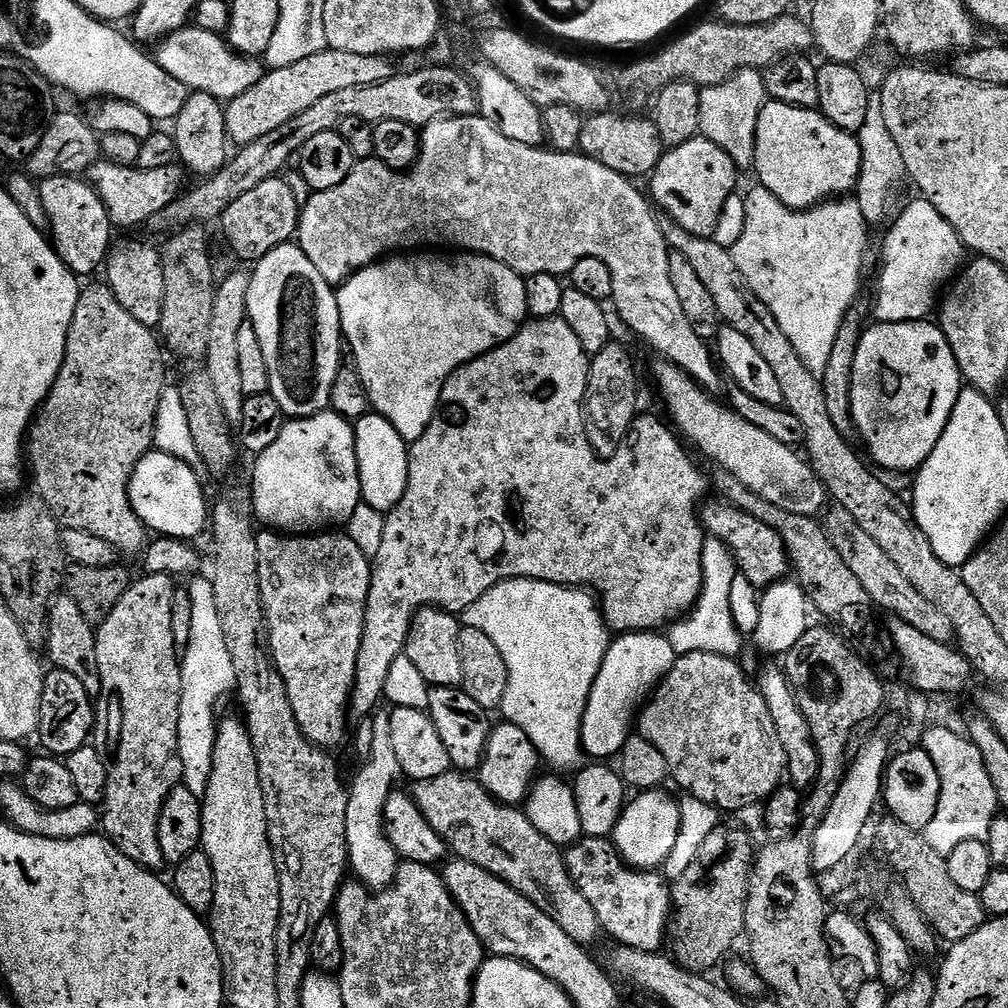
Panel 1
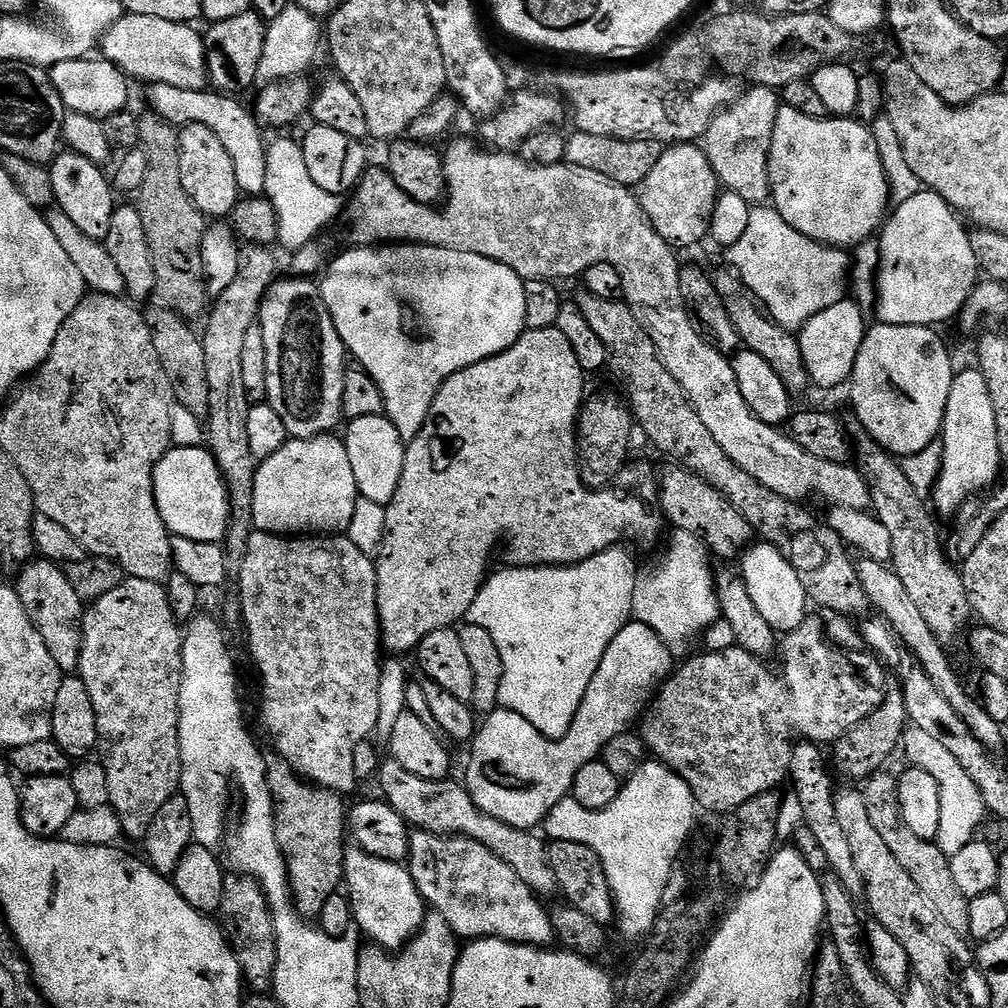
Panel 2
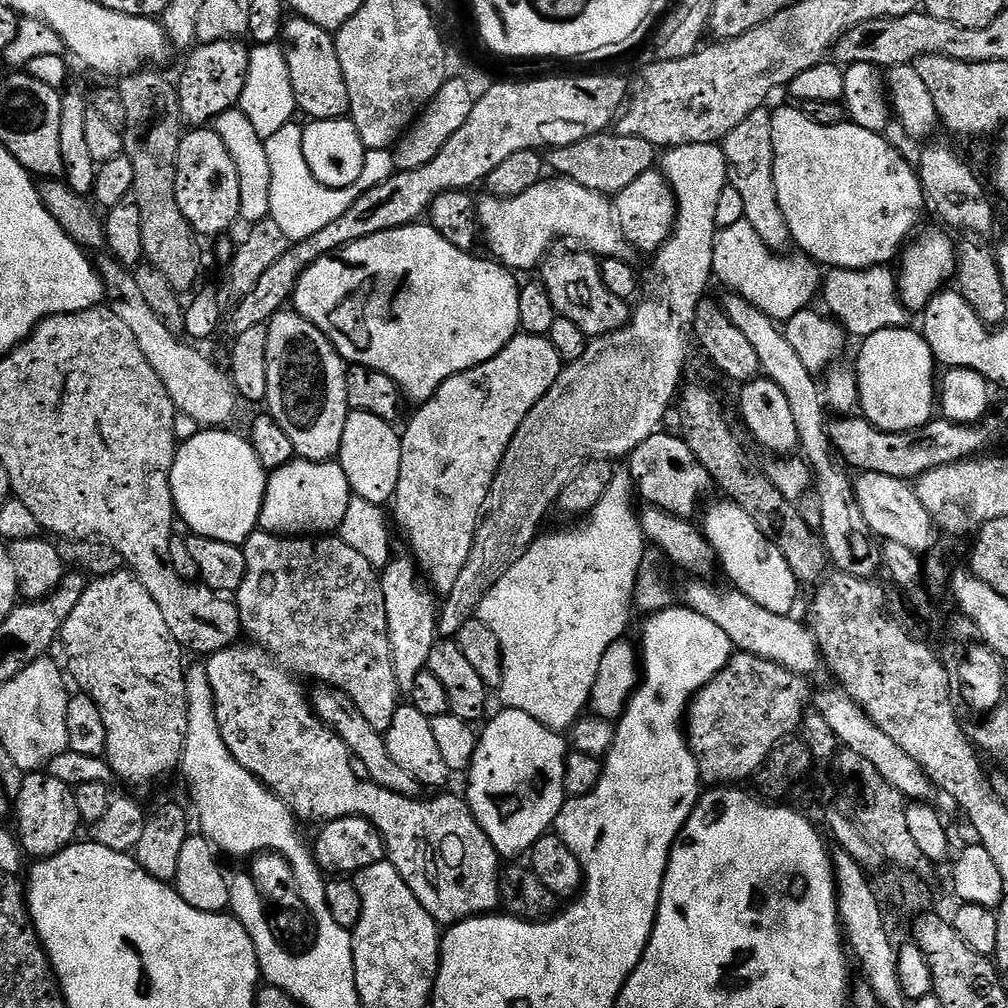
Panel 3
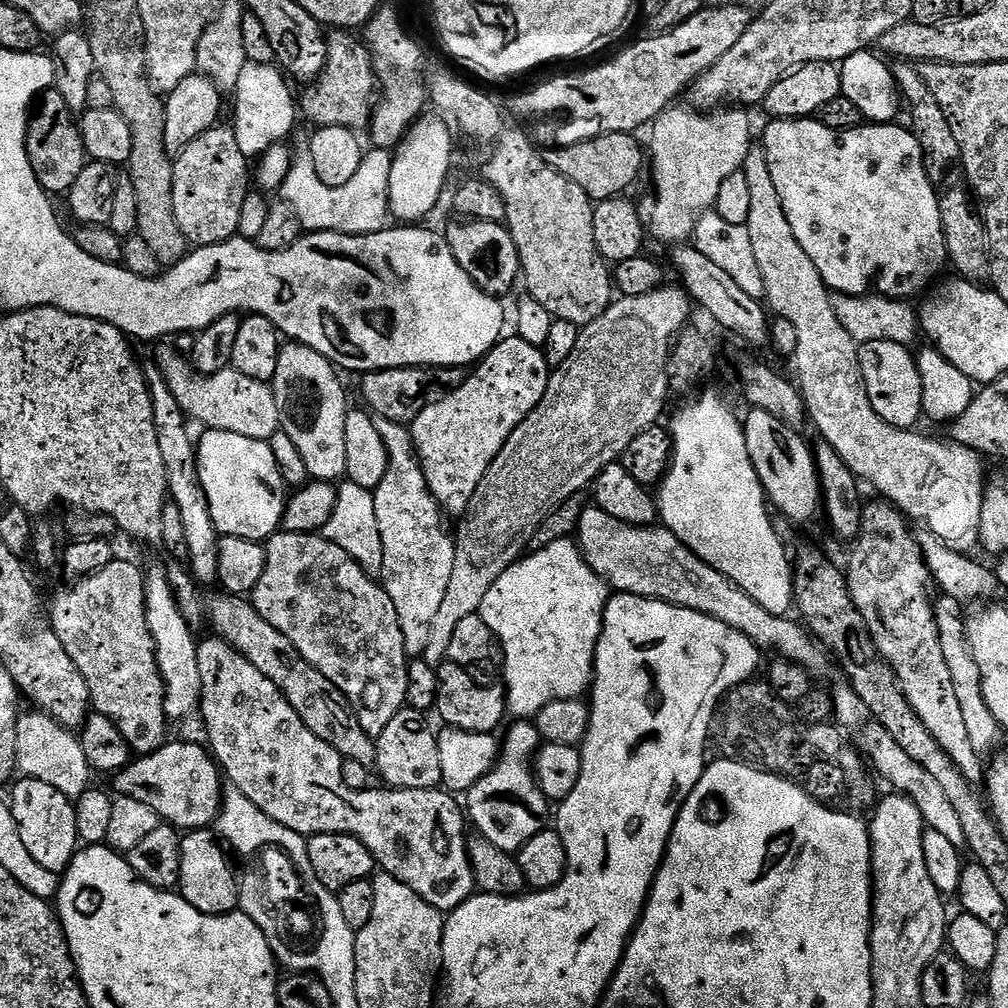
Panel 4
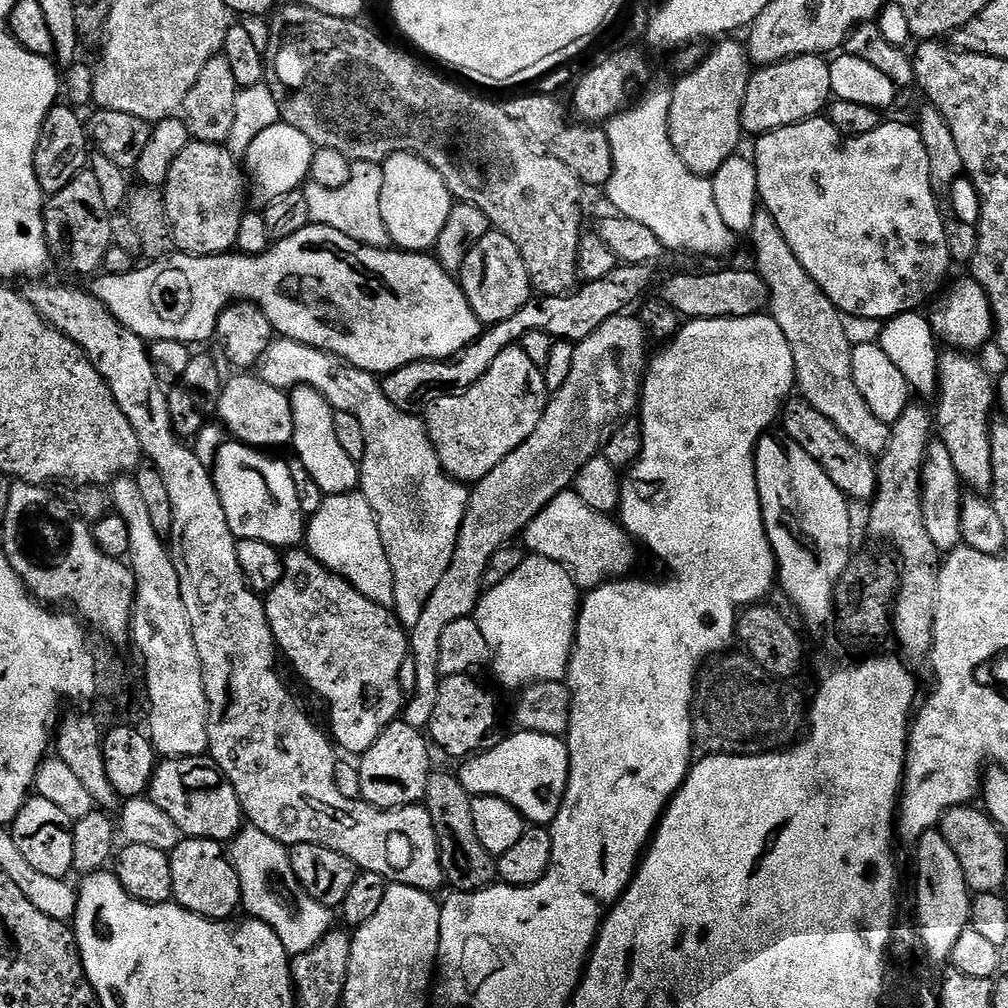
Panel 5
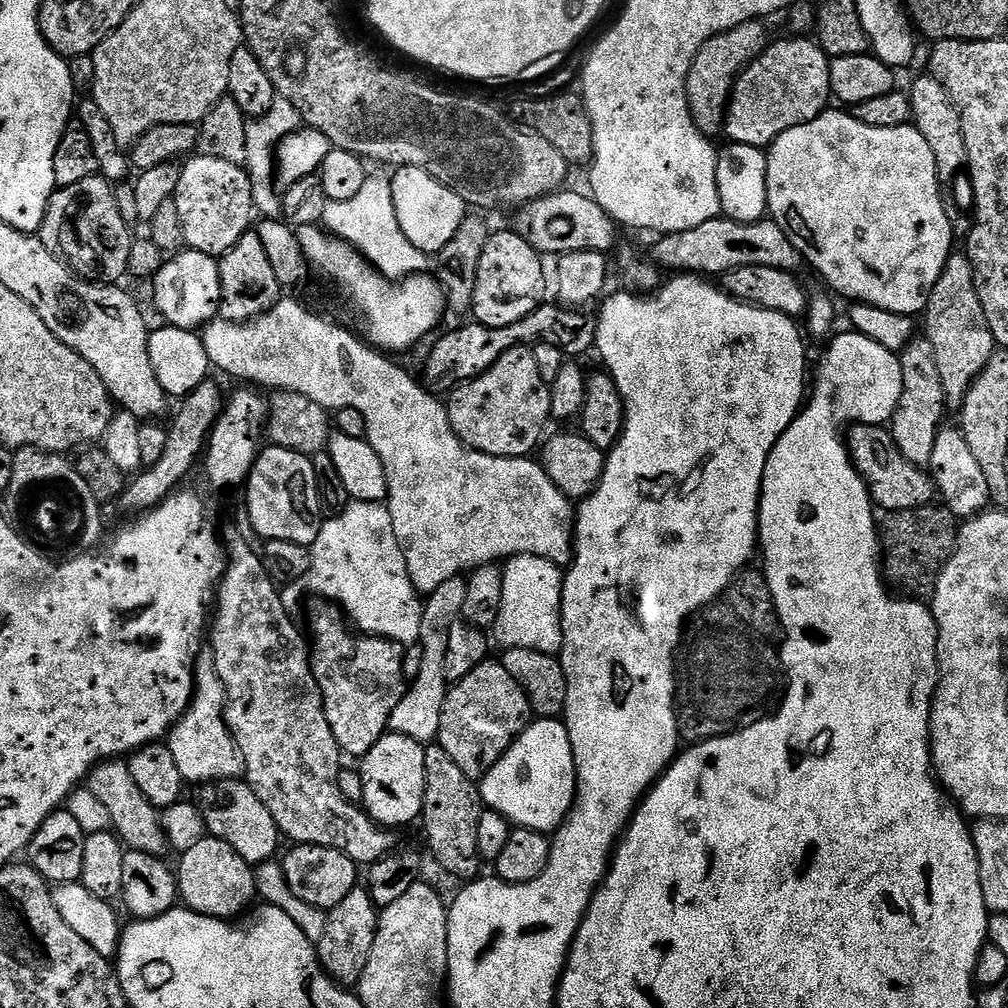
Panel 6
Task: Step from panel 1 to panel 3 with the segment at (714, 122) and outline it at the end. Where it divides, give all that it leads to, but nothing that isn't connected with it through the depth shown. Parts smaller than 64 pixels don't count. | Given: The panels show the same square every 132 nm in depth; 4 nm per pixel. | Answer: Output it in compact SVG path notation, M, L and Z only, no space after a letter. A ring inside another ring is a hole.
M767 107L754 110L742 126L734 126L734 130L729 136L724 137L722 147L728 159L728 182L734 190L738 190L745 206L744 219L754 226L758 238L766 242L766 246L773 252L783 253L784 247L792 244L792 235L786 226L786 214L782 214L782 206L778 206L778 190L774 190L774 142L772 141L772 112Z

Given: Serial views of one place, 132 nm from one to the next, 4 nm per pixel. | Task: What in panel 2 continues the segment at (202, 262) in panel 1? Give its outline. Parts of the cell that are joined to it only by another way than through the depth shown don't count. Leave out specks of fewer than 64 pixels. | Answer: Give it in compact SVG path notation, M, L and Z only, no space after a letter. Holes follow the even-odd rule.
M155 114L141 115L140 143L147 158L145 181L136 193L151 260L154 262L155 297L161 305L185 319L203 317L210 304L207 276L202 266L202 238L206 218L190 202L182 186L180 136L177 125Z

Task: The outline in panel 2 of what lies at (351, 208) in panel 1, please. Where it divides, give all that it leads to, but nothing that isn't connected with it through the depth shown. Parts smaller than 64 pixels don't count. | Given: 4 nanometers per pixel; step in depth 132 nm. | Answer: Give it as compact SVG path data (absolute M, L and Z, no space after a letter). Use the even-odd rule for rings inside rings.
M456 140L449 146L448 152L443 153L448 194L442 207L414 202L414 198L398 190L394 178L383 167L369 167L354 189L353 200L349 199L346 204L348 228L352 231L351 243L356 246L379 246L393 242L429 244L446 250L462 250L466 254L482 254L482 258L510 266L510 270L514 270L514 274L525 281L561 282L571 276L580 278L586 269L594 266L594 262L610 262L610 266L614 266L622 278L623 301L632 309L634 318L638 318L646 334L650 334L662 366L674 374L674 382L682 386L686 398L694 406L698 418L702 418L703 424L710 429L710 434L714 434L718 446L722 446L728 457L742 466L750 478L787 500L808 502L811 496L817 496L832 508L858 512L865 511L871 505L866 482L855 467L822 462L822 458L806 454L806 450L802 450L802 446L798 446L787 431L762 422L750 410L750 406L746 406L746 398L742 398L742 390L738 390L738 378L732 369L731 359L725 353L714 350L714 346L706 346L706 342L702 342L694 330L690 309L680 289L681 261L676 261L677 253L672 245L656 233L633 189L623 188L602 174L574 168L570 164L555 164L545 168L528 164L518 154L489 150L473 140Z

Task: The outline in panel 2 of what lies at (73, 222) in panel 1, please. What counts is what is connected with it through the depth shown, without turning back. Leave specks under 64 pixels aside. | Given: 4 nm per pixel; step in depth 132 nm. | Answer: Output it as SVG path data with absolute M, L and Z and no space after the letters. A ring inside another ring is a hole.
M67 150L61 151L48 168L50 182L54 182L55 207L62 209L82 234L101 242L110 234L110 218L118 207L109 173L104 171L101 165L90 162L90 158Z

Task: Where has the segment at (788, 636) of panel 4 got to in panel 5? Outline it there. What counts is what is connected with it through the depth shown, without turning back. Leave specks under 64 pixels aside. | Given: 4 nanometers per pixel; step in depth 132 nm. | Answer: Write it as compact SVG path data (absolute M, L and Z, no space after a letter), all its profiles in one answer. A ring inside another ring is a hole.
M574 490L555 496L548 505L532 519L531 551L563 564L574 573L581 589L591 590L607 584L613 578L624 578L636 564L637 541L620 522L612 524L611 515L595 512Z

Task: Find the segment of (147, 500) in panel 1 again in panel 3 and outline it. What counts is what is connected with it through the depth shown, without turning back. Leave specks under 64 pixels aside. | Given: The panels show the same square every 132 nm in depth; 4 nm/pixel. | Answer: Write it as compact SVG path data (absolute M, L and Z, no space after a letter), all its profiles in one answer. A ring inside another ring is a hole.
M201 430L183 441L176 449L170 486L177 517L189 533L243 545L260 523L269 473L258 462L251 439L228 431L232 430Z

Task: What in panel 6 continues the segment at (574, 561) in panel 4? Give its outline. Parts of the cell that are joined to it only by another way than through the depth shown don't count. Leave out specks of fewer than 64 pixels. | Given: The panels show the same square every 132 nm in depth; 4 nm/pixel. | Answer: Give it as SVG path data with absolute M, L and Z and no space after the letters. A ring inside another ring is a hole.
M513 556L503 565L502 606L494 635L501 649L521 648L556 656L564 645L560 625L560 607L564 589L564 572L561 565L546 558Z

